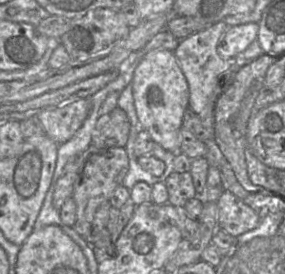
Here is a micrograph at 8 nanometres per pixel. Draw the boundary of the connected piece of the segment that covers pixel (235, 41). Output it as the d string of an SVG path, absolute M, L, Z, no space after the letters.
M257 22L229 26L221 37L217 52L227 60L241 60L242 54L257 40Z

